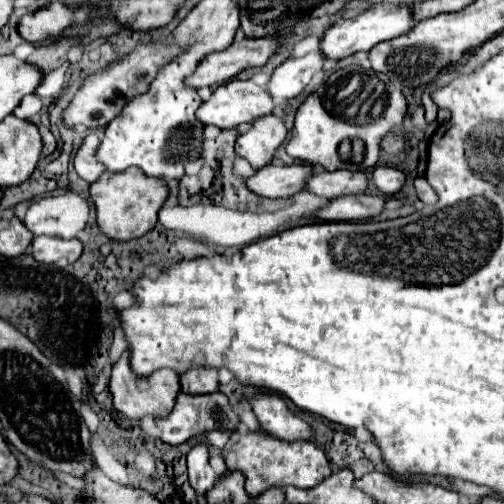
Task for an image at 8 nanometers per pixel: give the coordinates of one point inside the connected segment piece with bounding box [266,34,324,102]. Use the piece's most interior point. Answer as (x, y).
(287, 81)

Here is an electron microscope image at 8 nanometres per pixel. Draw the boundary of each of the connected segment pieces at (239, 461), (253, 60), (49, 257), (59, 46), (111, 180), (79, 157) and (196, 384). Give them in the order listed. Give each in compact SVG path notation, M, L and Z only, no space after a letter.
M232 432L228 444L222 450L222 456L226 460L226 468L240 470L246 476L246 490L256 496L272 486L298 486L298 488L312 488L320 484L326 476L330 476L330 462L324 454L324 450L310 442L286 442L278 440L274 436L268 436L264 432Z
M240 36L226 50L204 56L194 74L190 74L184 84L194 90L202 86L220 86L244 68L266 64L266 60L276 52L276 46L278 42L274 38Z
M38 236L32 240L30 252L38 262L44 264L54 264L60 258L66 258L68 262L76 262L82 254L82 242L78 238L62 240L52 236Z
M74 38L60 40L54 46L40 46L40 48L36 48L36 52L32 56L26 58L26 62L30 66L36 66L42 74L48 74L66 62L66 54L72 46L76 46Z
M128 168L124 172L104 172L94 184L90 184L90 198L96 206L98 228L112 240L134 240L150 232L156 224L158 210L168 196L168 188L158 178L148 178L140 168Z
M90 132L90 134L84 138L82 146L78 148L78 152L76 152L76 156L74 156L74 168L76 168L78 176L80 176L82 180L86 180L86 182L94 182L94 180L106 170L106 168L104 168L100 162L96 162L96 158L94 158L94 152L96 152L98 144L100 144L98 136Z
M190 368L180 374L180 386L186 394L210 394L218 390L218 372L214 368Z

